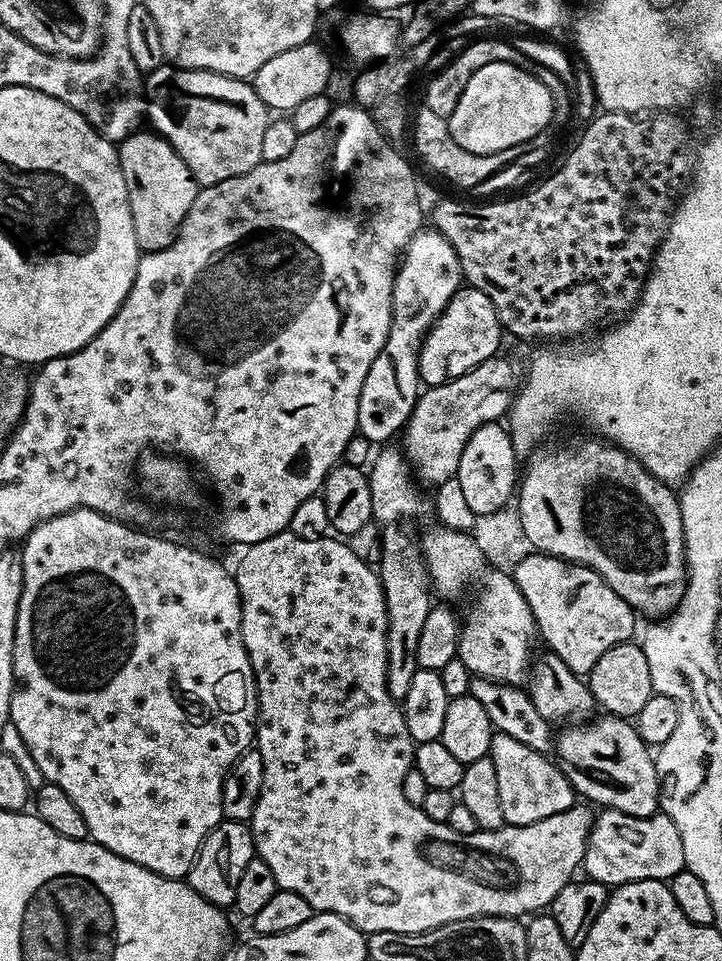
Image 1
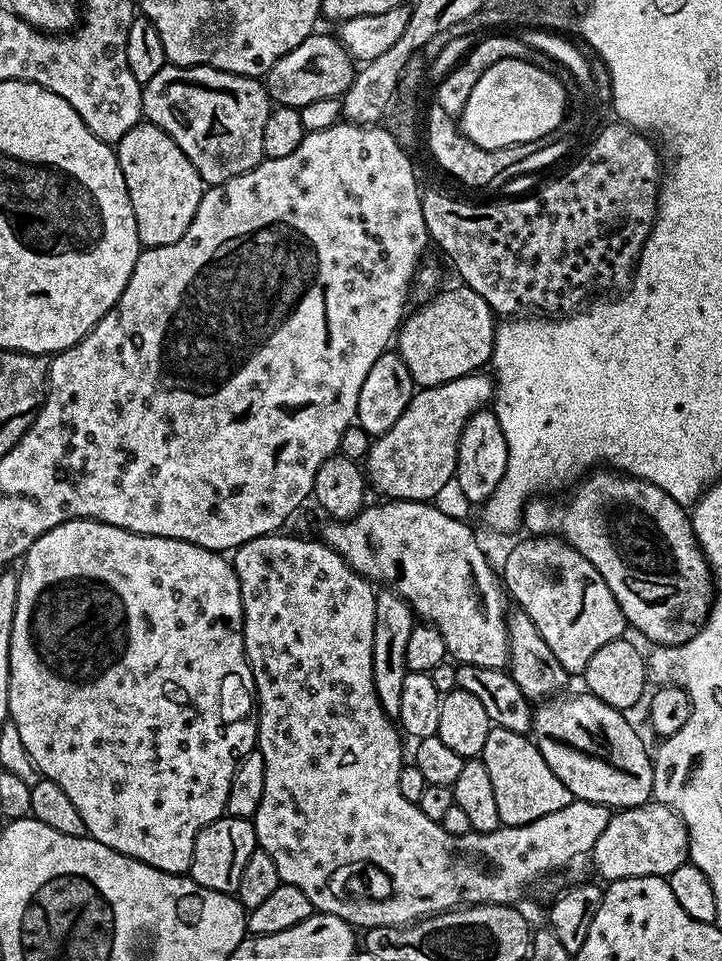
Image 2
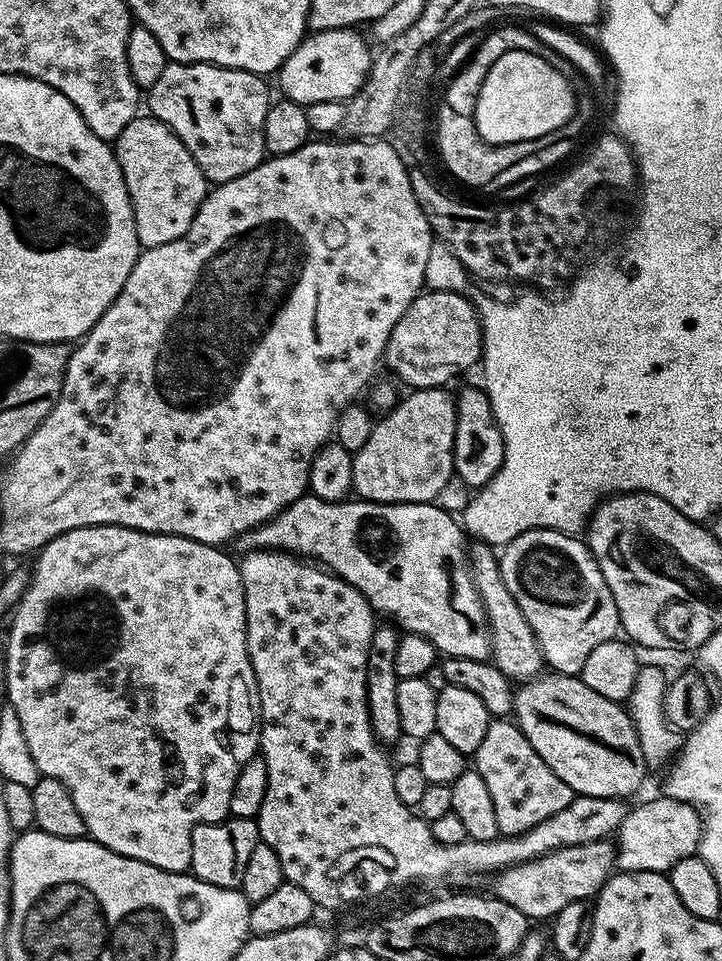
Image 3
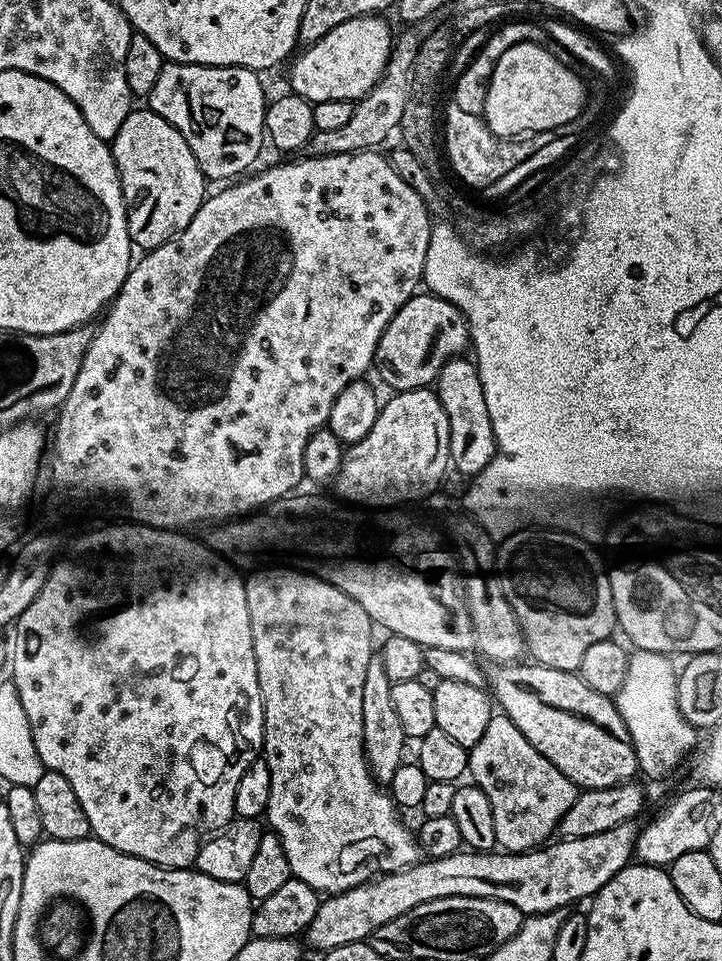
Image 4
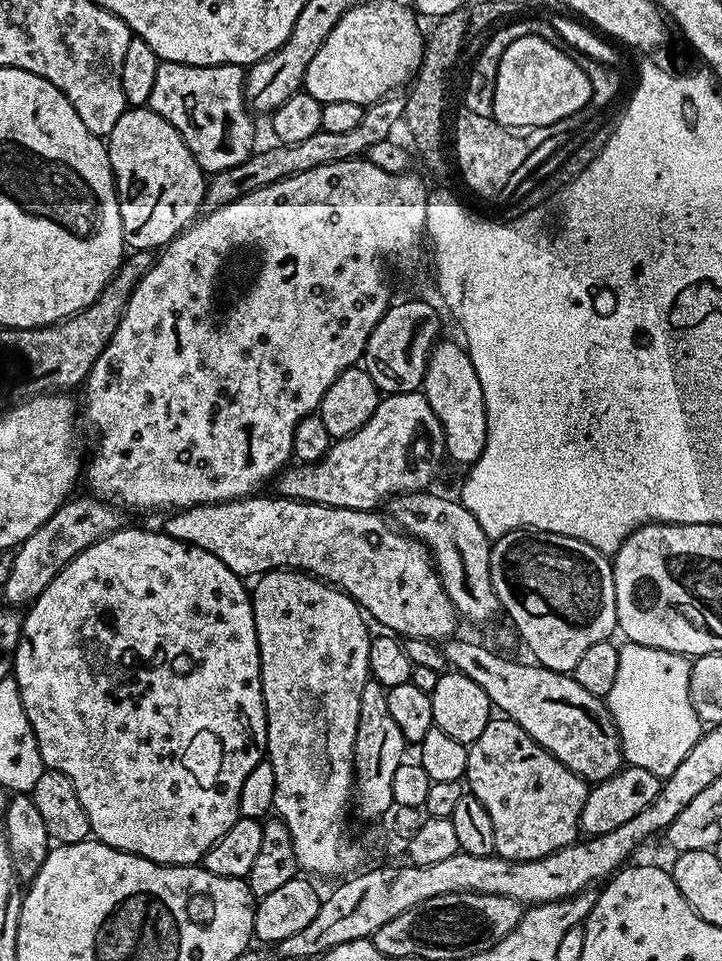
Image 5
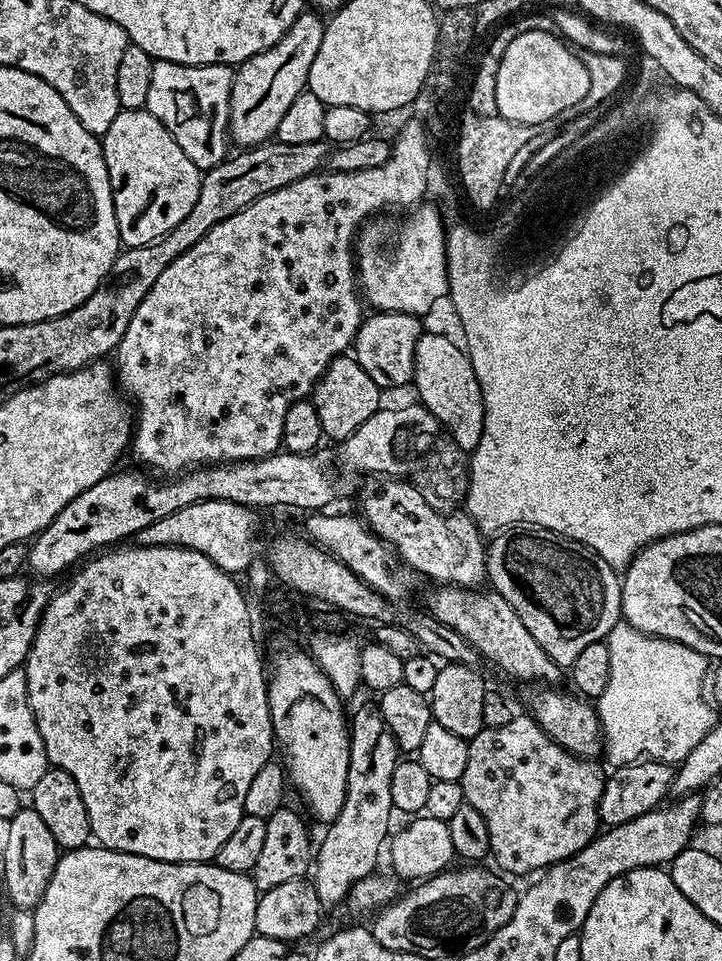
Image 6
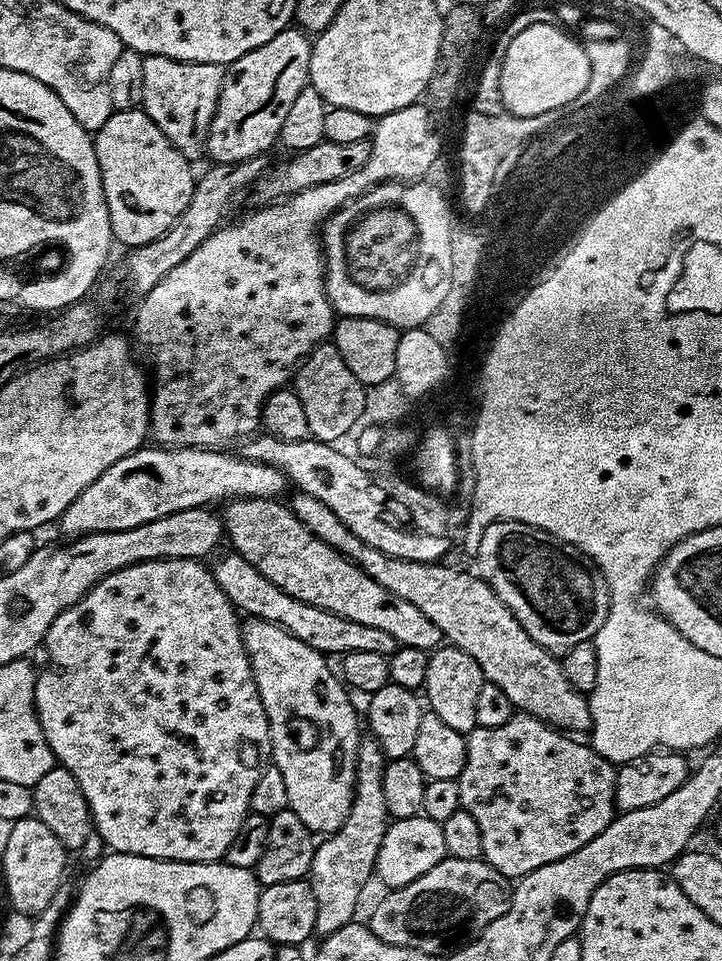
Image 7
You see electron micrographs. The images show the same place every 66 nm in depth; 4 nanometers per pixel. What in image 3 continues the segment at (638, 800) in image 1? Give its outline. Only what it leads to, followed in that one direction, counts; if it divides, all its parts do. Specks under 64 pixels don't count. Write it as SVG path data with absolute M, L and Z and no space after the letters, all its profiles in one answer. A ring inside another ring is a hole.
M541 674L535 680L521 683L515 689L514 720L530 746L534 746L538 758L542 758L542 762L546 762L546 766L550 766L550 770L554 770L554 774L558 774L575 795L624 800L643 786L646 773L644 755L627 707L610 698L602 698L602 694L590 690L579 676Z

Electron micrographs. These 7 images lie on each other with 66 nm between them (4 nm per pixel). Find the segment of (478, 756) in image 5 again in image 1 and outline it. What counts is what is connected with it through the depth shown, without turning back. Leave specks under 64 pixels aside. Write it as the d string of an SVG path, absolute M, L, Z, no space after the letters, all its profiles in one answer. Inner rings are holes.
M493 731L488 756L494 762L498 777L498 799L502 801L505 825L526 826L530 822L542 822L542 818L562 814L577 803L572 784L545 753L532 750L508 734Z

